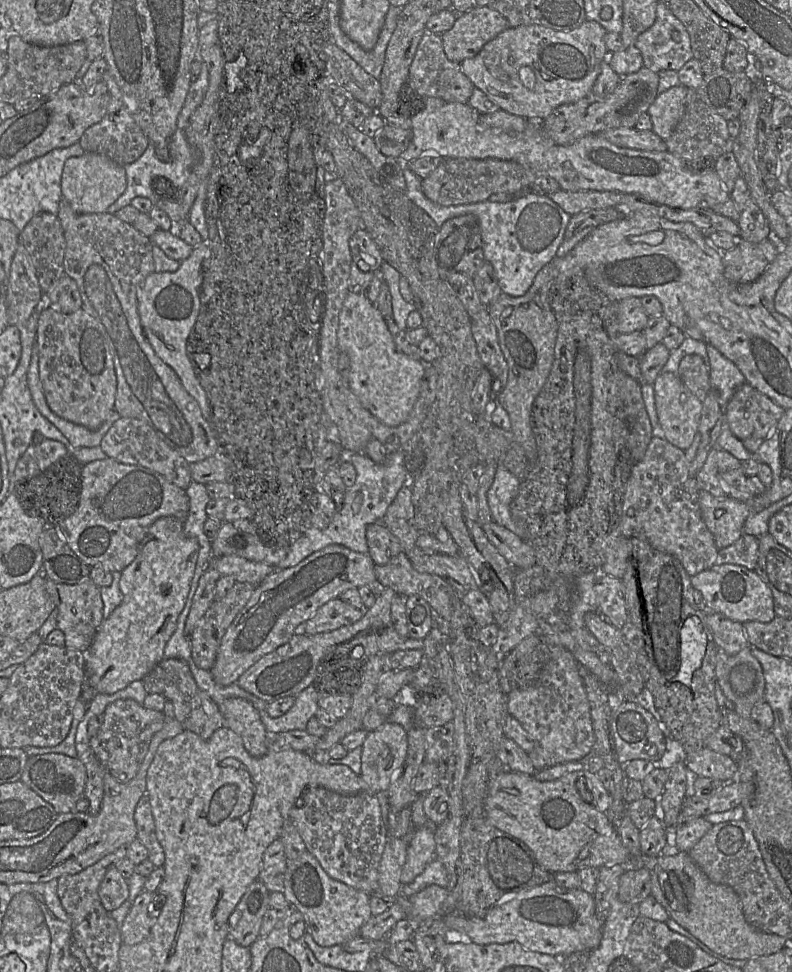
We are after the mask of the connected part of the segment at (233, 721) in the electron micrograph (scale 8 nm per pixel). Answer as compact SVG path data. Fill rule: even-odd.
M228 698L217 705L224 719L224 727L242 738L251 756L264 756L269 749L269 735L259 711L243 698Z

